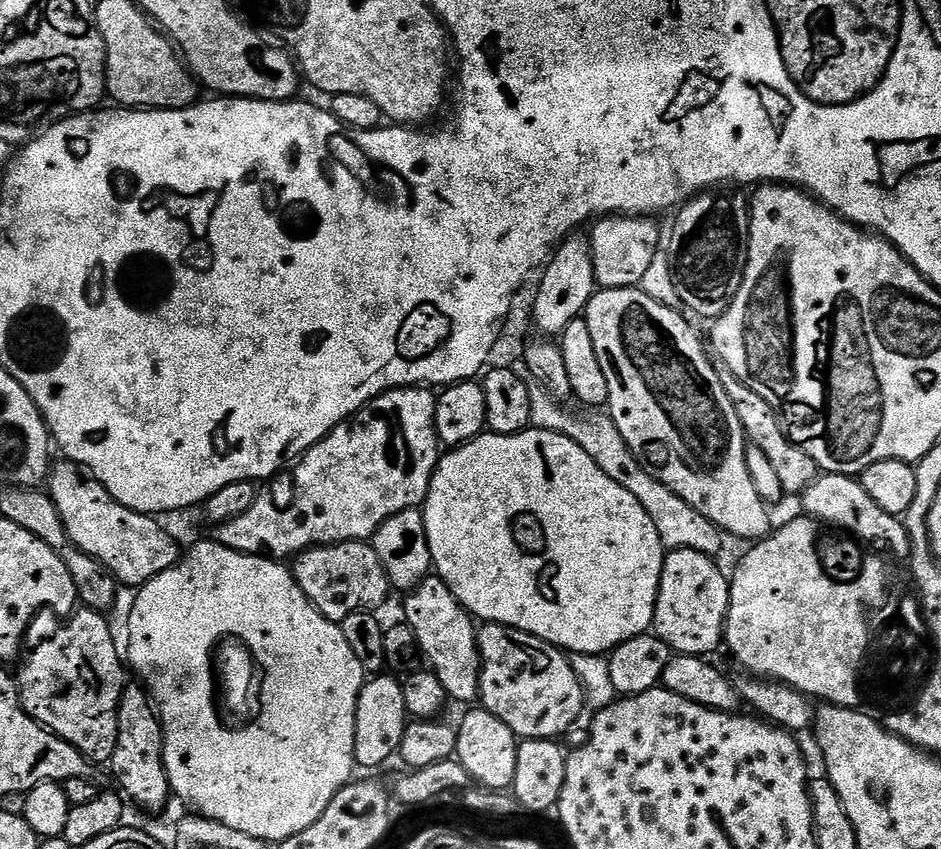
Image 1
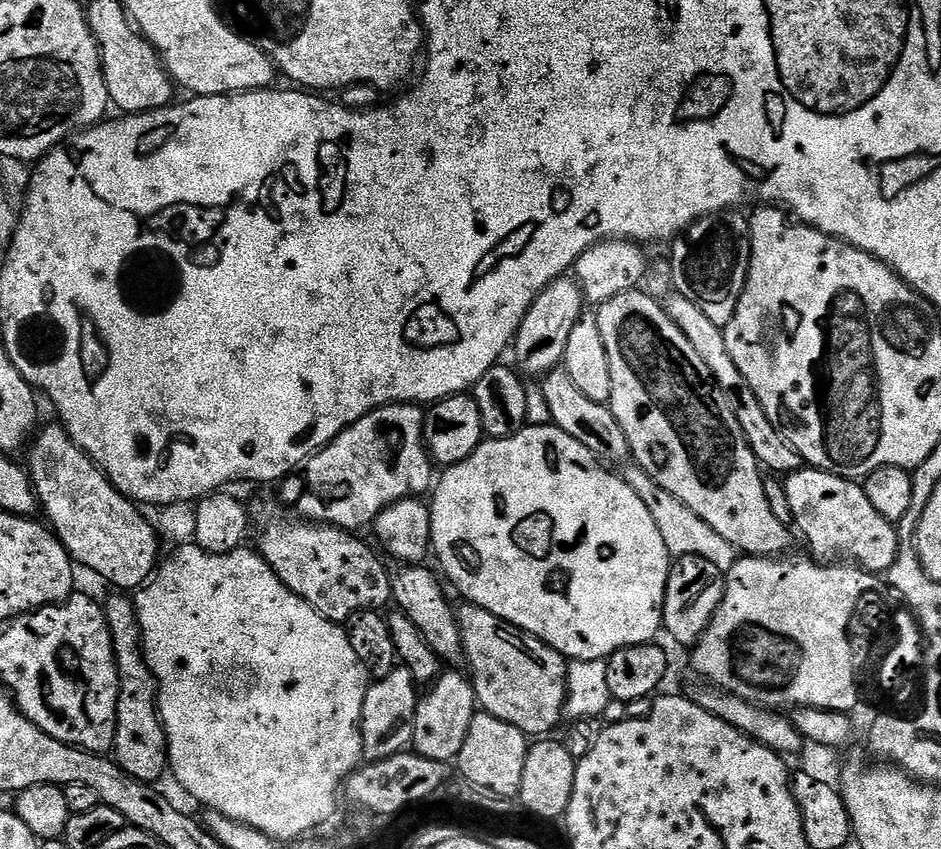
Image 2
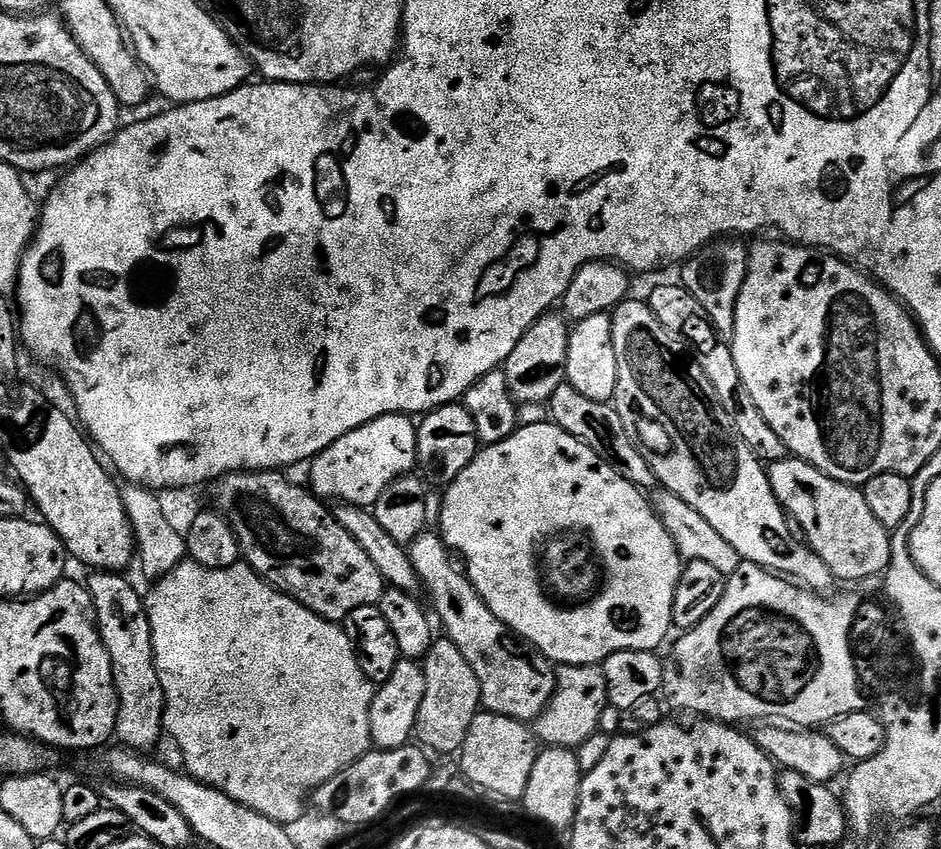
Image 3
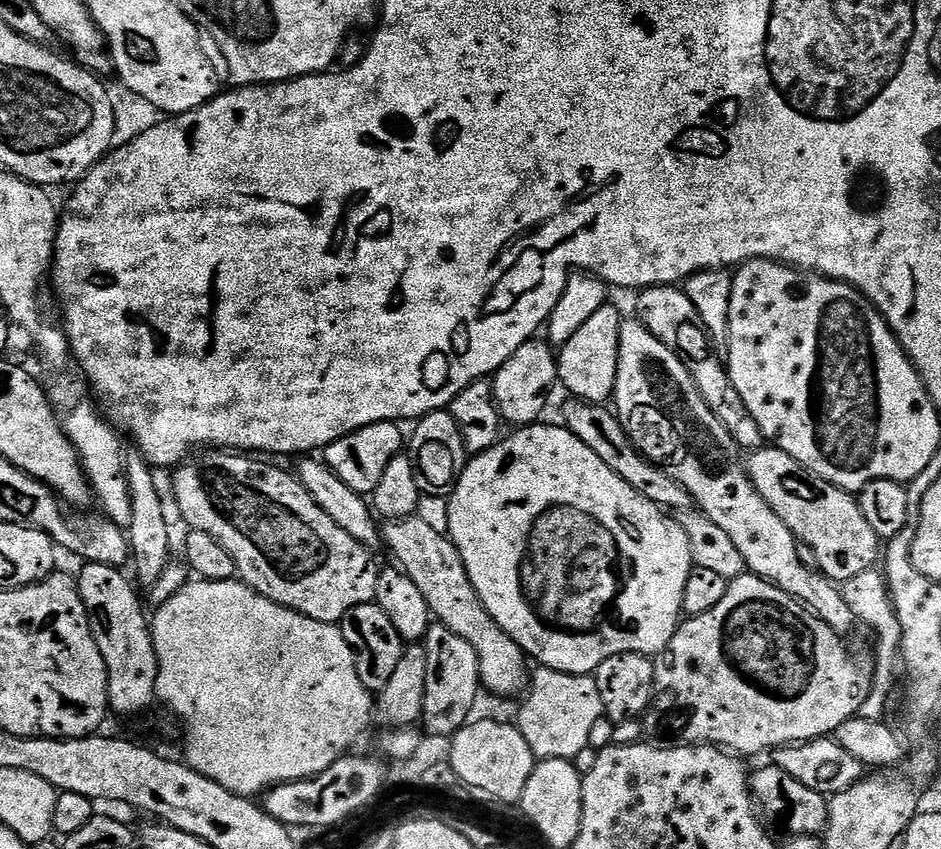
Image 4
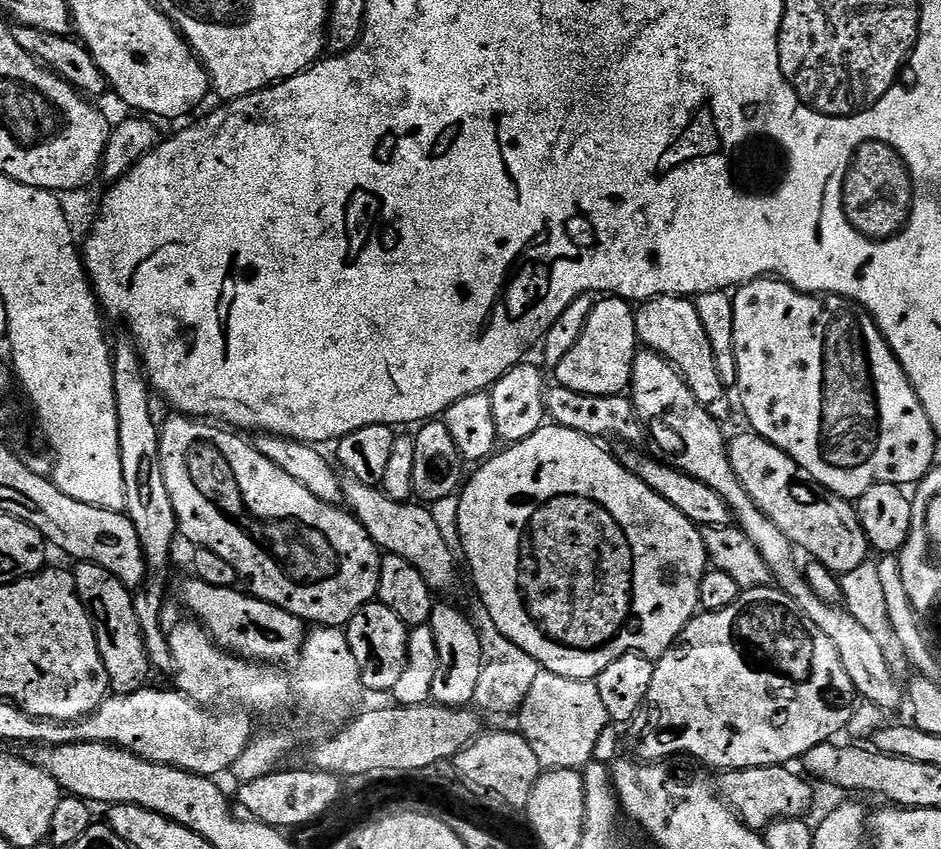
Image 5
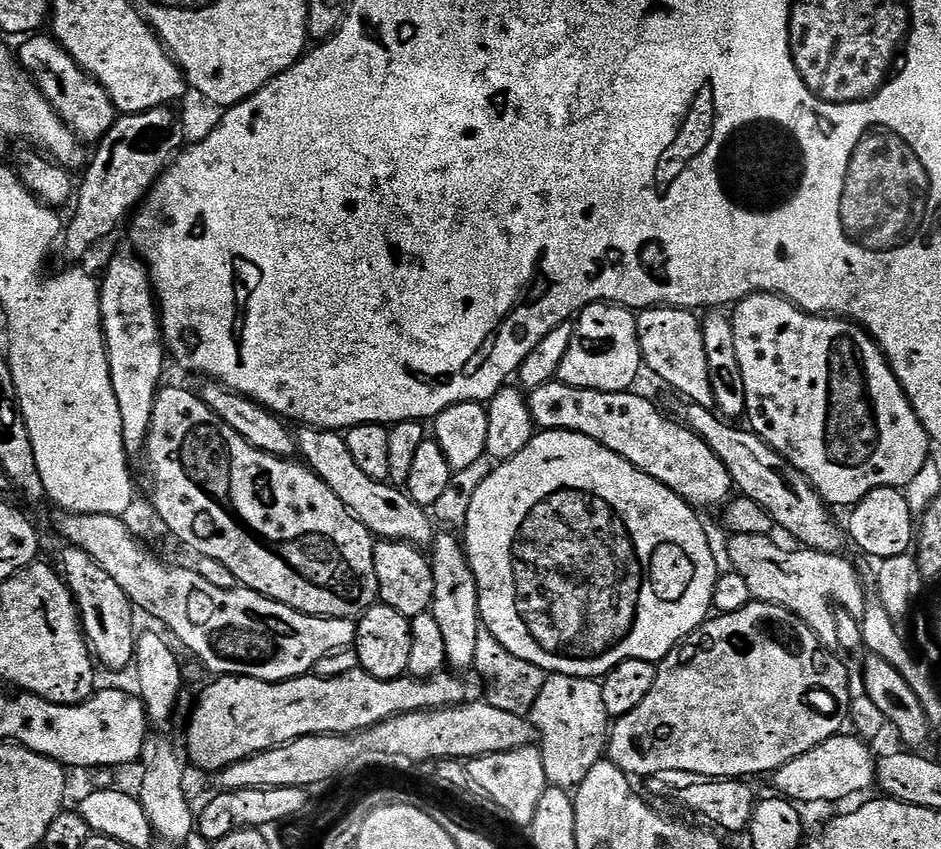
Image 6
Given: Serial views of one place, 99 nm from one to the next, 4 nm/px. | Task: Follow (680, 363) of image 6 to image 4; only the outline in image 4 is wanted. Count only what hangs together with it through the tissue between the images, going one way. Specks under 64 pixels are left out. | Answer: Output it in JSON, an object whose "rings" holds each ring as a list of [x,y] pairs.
{"rings":[[[665,286],[647,289],[641,296],[644,296],[640,300],[640,308],[644,311],[642,319],[648,325],[650,334],[654,334],[654,338],[658,338],[666,346],[679,349],[687,357],[687,365],[692,371],[692,377],[698,390],[706,398],[706,404],[710,406],[710,410],[718,418],[718,422],[722,422],[722,426],[726,426],[726,430],[736,439],[736,445],[741,450],[765,447],[766,441],[762,430],[758,426],[758,422],[754,422],[750,410],[746,410],[746,402],[742,402],[742,394],[738,394],[738,390],[734,390],[725,361],[721,357],[719,360],[716,356],[700,356],[703,354],[704,348],[692,335],[695,334],[696,328],[697,332],[703,329],[704,323],[694,302],[690,302],[687,291],[680,286]]]}

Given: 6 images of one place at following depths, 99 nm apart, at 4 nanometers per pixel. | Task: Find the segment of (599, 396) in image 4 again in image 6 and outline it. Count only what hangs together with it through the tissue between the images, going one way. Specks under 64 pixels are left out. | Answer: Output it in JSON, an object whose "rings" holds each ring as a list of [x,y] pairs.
{"rings":[[[588,304],[578,313],[574,320],[570,350],[566,350],[566,358],[562,358],[559,383],[569,384],[575,388],[586,390],[602,390],[603,392],[626,392],[642,373],[640,343],[636,329],[637,313],[630,308],[622,308],[619,304]]]}

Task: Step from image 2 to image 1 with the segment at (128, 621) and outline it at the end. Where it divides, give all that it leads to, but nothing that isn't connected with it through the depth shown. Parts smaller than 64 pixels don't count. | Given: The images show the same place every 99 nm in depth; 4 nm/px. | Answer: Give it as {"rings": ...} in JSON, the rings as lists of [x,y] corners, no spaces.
{"rings":[[[125,687],[118,706],[118,746],[110,761],[110,769],[116,775],[119,791],[129,801],[148,812],[163,813],[168,799],[173,795],[172,783],[164,769],[164,731],[156,715],[151,696],[143,687]]]}

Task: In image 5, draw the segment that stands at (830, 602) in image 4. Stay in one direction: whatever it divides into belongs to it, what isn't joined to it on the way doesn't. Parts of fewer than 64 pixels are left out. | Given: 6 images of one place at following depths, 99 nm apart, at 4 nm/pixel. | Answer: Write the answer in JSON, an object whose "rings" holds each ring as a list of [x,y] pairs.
{"rings":[[[637,351],[632,367],[630,399],[646,425],[647,435],[648,432],[652,435],[653,442],[662,451],[677,456],[681,470],[698,478],[698,482],[706,482],[710,490],[718,490],[718,494],[722,494],[725,502],[732,507],[735,523],[746,534],[746,538],[754,542],[758,554],[762,554],[780,591],[800,605],[806,618],[810,618],[810,622],[814,622],[814,626],[818,626],[818,630],[822,630],[822,634],[834,642],[834,650],[838,650],[842,667],[846,674],[850,674],[850,682],[854,682],[857,697],[863,698],[881,713],[894,711],[900,704],[900,698],[902,702],[902,686],[900,690],[900,684],[896,681],[897,673],[886,662],[886,654],[882,646],[878,646],[878,638],[874,638],[874,634],[870,634],[870,630],[866,630],[866,626],[862,626],[862,622],[854,618],[847,607],[835,608],[814,594],[804,579],[801,565],[796,565],[794,545],[770,518],[766,518],[766,514],[762,514],[750,494],[746,494],[742,482],[738,482],[738,474],[734,474],[734,466],[728,461],[728,444],[720,429],[723,428],[721,421],[715,420],[706,414],[706,410],[702,410],[702,406],[698,406],[698,398],[690,394],[676,367],[654,351]]]}

